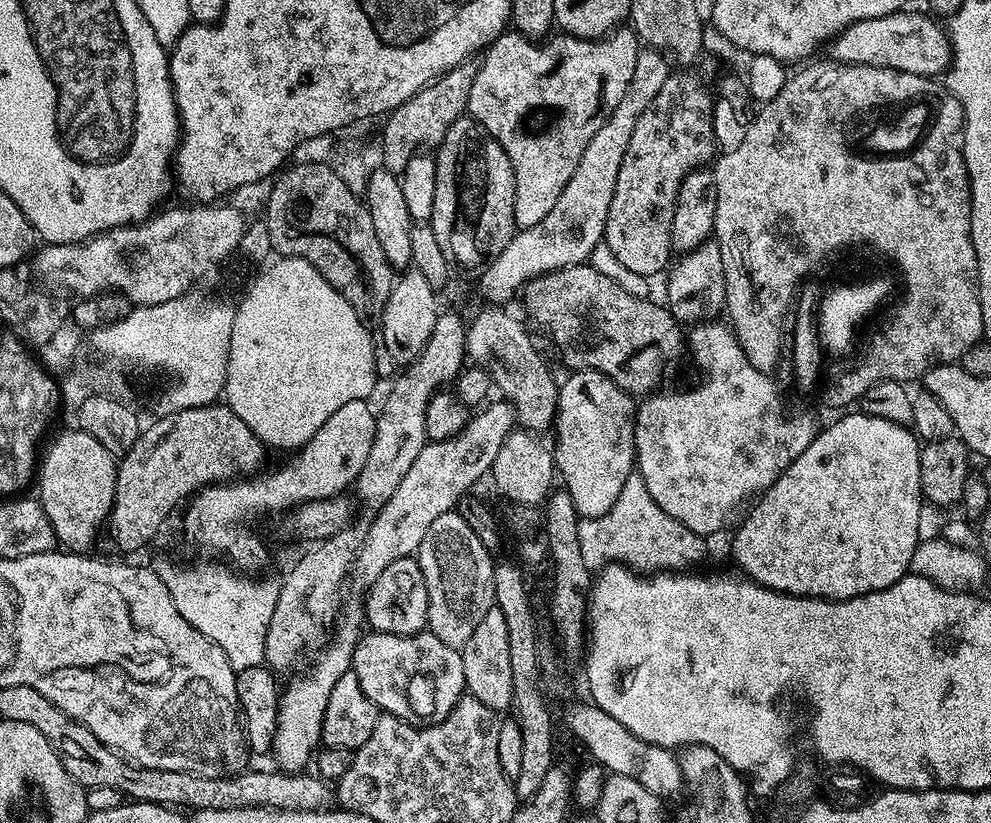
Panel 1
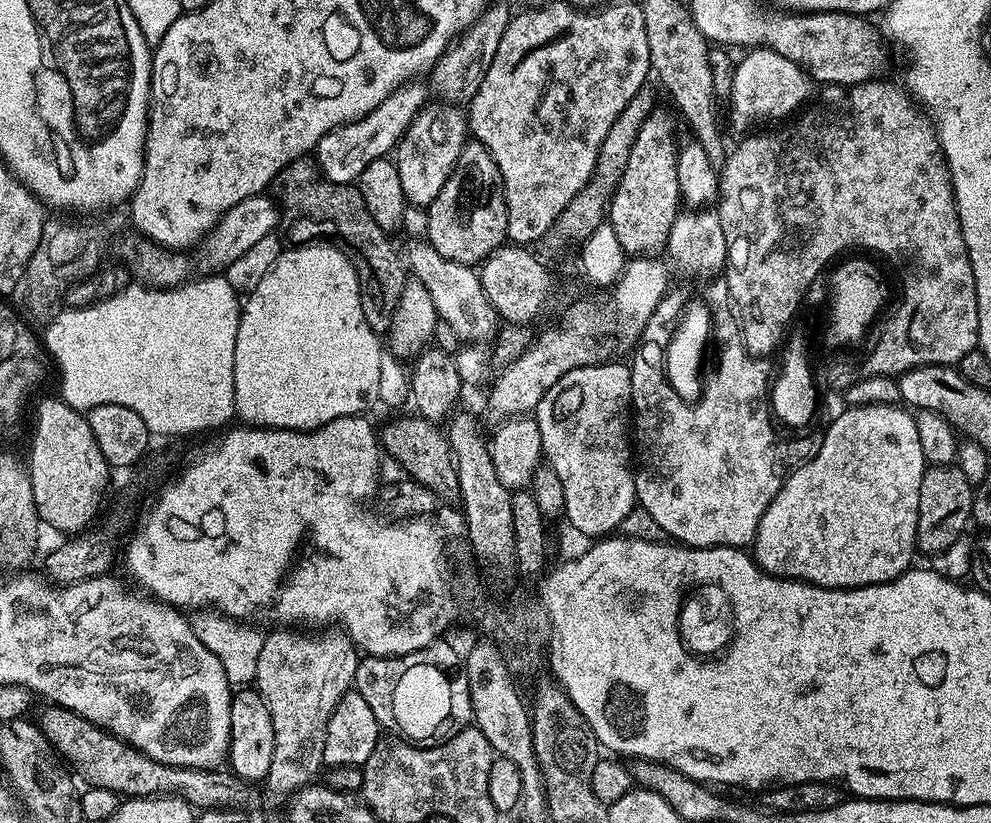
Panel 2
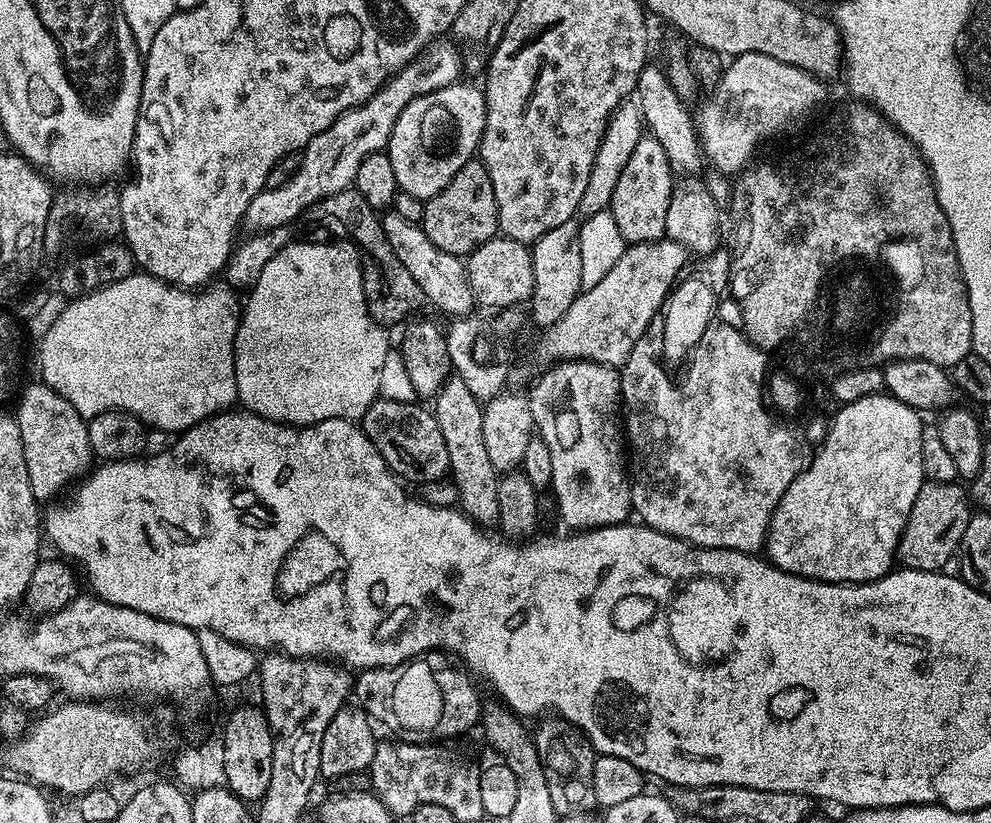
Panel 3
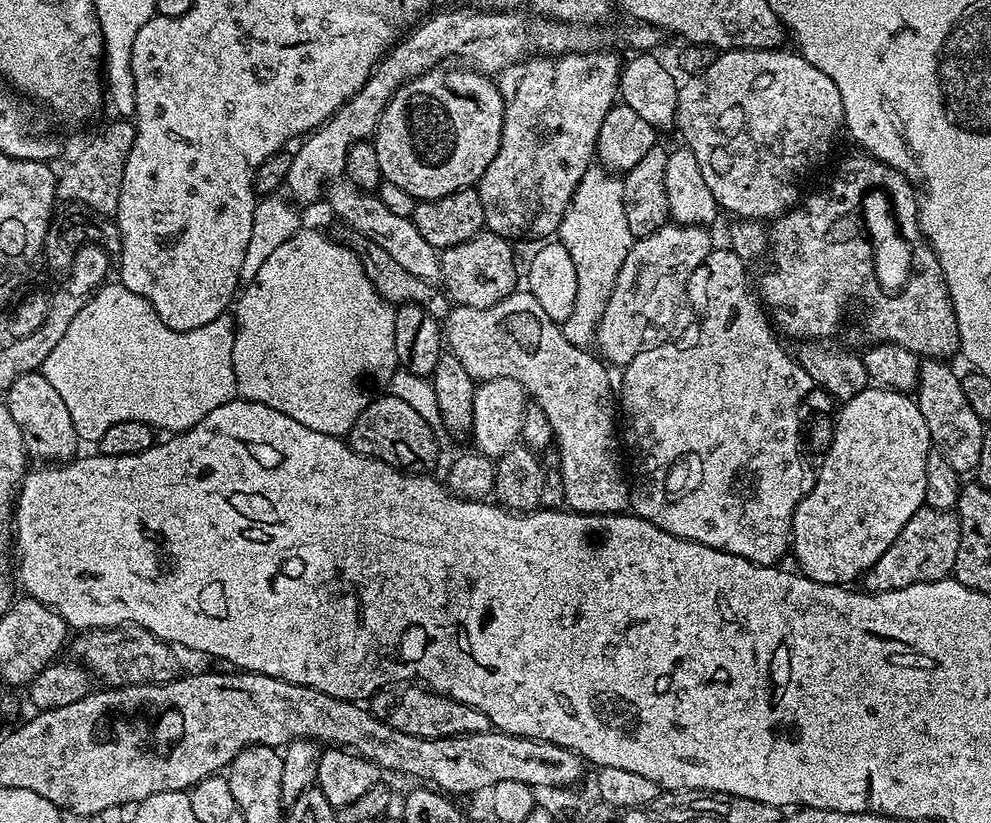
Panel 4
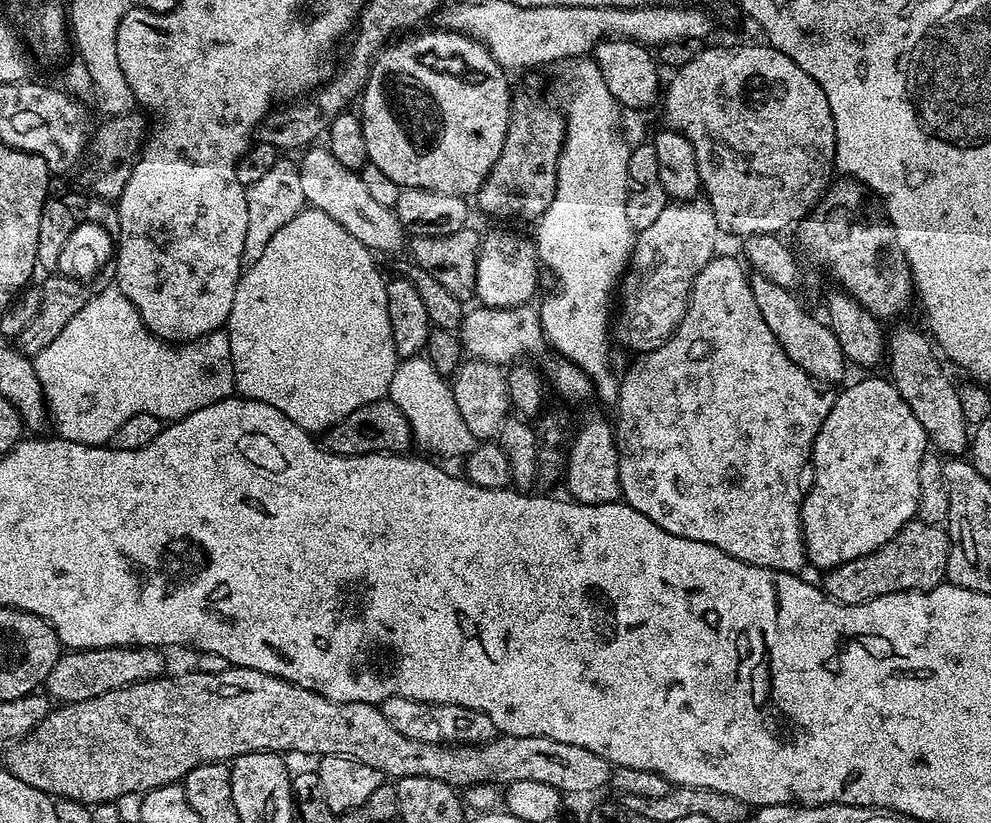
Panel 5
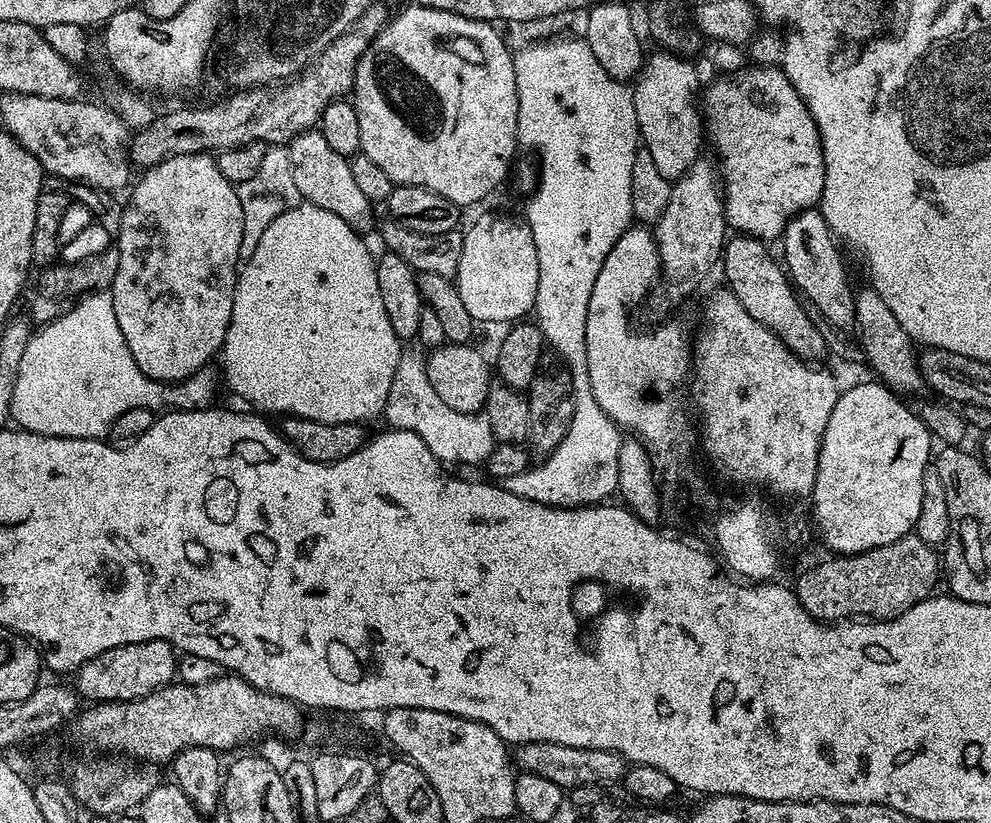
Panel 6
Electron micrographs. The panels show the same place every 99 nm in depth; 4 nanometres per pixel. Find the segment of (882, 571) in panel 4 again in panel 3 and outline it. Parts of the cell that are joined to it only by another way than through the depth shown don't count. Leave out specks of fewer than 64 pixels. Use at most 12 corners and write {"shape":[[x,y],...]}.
{"shape":[[925,483],[900,540],[905,568],[953,563],[974,512],[959,483]]}

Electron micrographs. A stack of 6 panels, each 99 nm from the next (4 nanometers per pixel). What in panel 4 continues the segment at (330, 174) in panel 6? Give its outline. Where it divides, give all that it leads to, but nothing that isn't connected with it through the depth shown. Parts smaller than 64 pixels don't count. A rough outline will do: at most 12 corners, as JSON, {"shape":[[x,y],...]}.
{"shape":[[327,189],[334,215],[414,278],[441,279],[437,249],[379,195]]}

